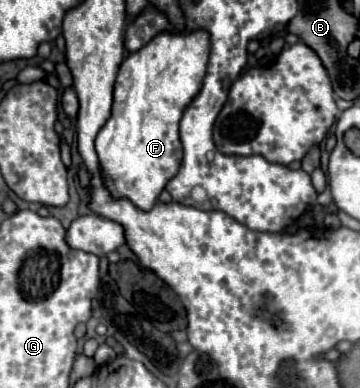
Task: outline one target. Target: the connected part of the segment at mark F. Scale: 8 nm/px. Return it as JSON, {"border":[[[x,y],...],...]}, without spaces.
{"border":[[[194,30],[188,34],[160,32],[144,48],[122,60],[114,86],[112,116],[96,136],[102,176],[114,198],[124,196],[138,208],[150,210],[166,182],[178,172],[184,154],[178,126],[184,108],[202,88],[208,56],[208,32]]]}

